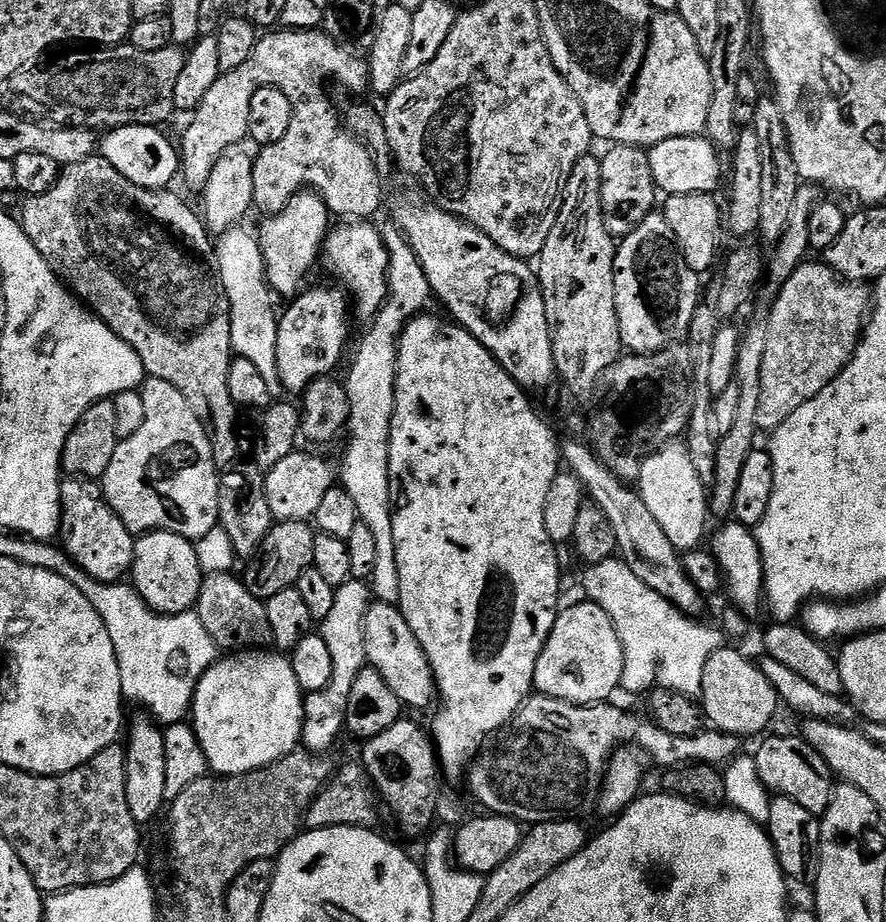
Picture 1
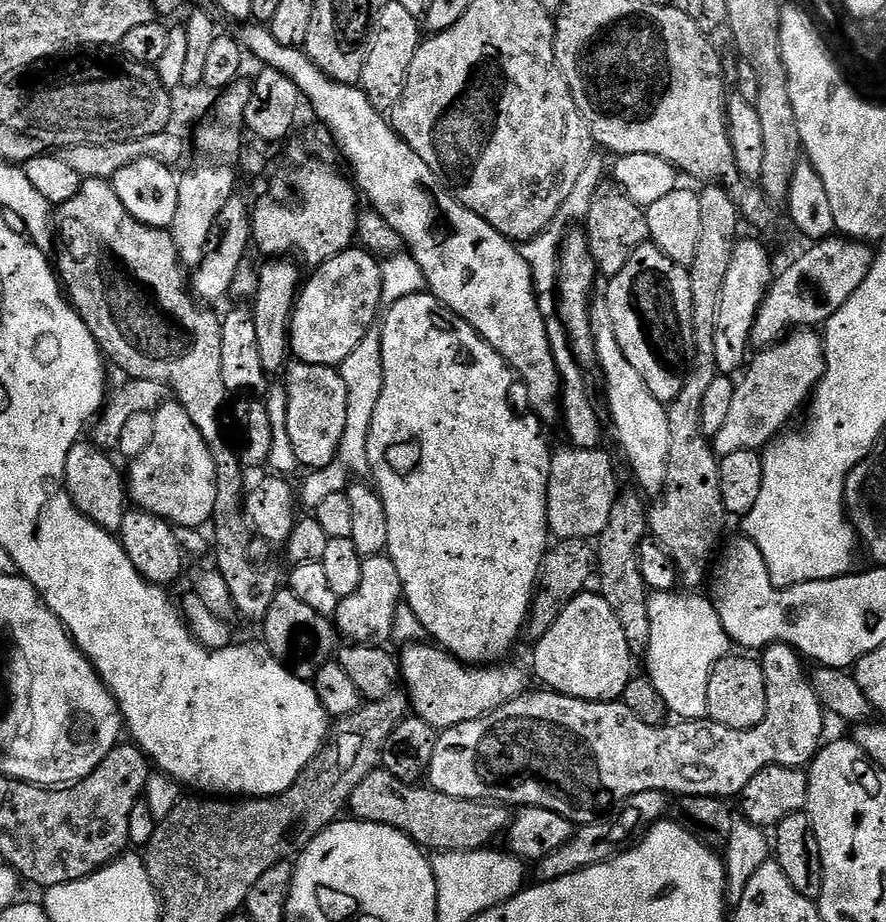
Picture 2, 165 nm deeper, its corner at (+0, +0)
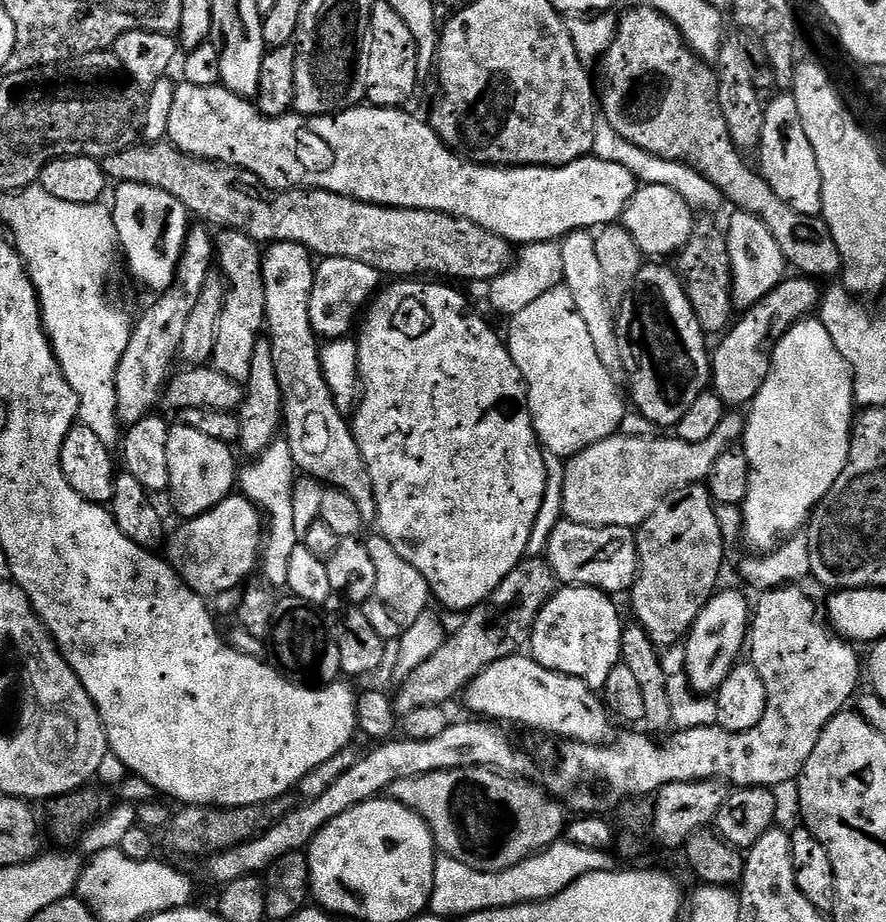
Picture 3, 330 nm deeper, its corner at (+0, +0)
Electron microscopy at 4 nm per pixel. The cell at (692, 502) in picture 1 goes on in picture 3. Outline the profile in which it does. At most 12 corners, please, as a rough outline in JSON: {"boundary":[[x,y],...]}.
{"boundary":[[596,236],[563,237],[562,284],[602,363],[620,364]]}

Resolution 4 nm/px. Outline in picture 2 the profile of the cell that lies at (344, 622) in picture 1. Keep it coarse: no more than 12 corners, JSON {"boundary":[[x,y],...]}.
{"boundary":[[365,556],[336,611],[353,644],[387,645],[404,583],[391,556]]}

